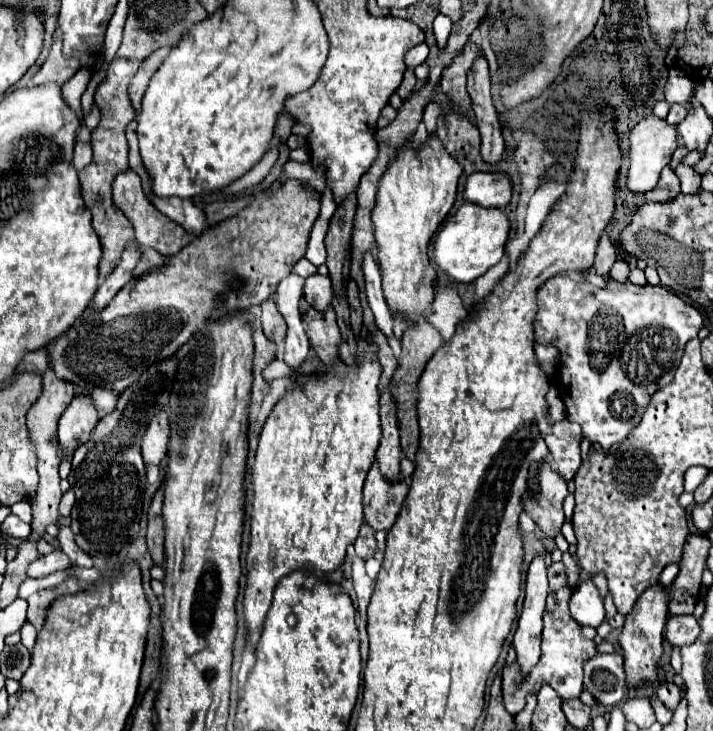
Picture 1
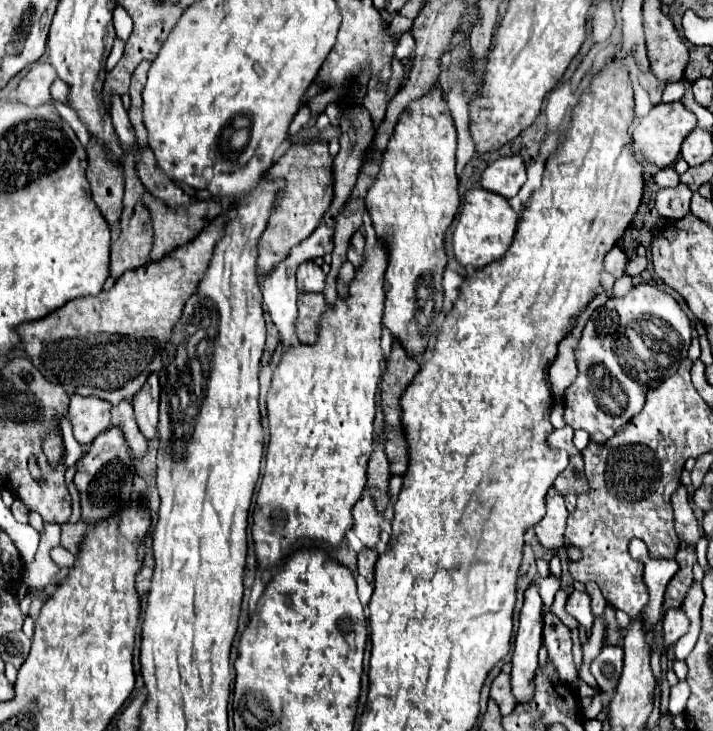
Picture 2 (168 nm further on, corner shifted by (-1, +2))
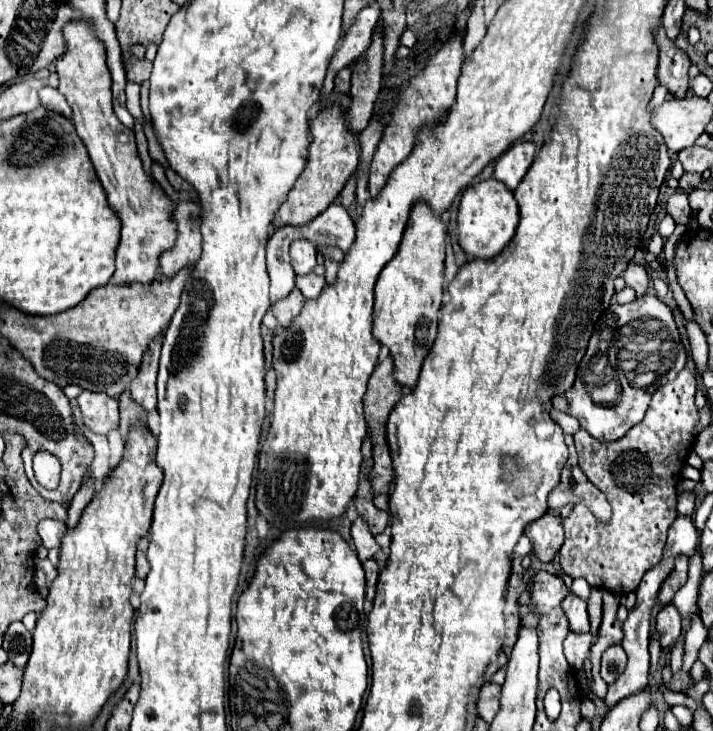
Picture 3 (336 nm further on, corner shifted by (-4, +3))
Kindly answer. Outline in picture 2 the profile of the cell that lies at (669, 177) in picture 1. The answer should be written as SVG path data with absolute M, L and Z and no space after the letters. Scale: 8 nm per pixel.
M678 184L676 188L662 188L656 194L658 214L666 220L680 220L690 212L690 198L692 192L688 190L688 186Z

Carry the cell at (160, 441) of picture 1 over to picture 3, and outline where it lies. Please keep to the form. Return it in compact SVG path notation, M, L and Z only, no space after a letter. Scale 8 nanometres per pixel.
M161 337L153 341L149 347L149 353L145 353L145 361L141 363L141 373L137 375L137 381L129 387L131 399L141 405L145 411L155 411L157 409L157 369L159 369L159 353L161 353Z

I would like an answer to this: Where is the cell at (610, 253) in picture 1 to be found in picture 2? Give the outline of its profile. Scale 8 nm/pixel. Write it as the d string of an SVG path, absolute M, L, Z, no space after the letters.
M612 248L612 250L606 254L604 270L606 270L608 274L612 274L614 278L622 278L622 276L626 274L626 264L628 264L626 254L624 254L620 248Z

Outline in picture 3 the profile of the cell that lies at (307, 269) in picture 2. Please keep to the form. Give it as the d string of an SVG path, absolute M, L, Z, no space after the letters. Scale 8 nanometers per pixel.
M297 239L291 245L291 265L295 269L297 275L309 275L313 273L317 261L315 261L317 249L313 247L313 243L305 241L305 239Z

